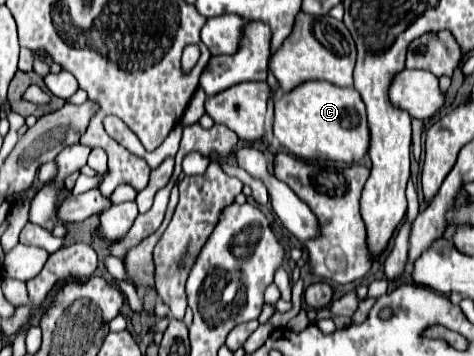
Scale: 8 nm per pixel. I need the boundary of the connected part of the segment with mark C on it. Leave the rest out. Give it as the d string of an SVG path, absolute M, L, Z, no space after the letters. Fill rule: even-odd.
M305 82L275 100L275 138L291 154L303 160L331 160L357 164L369 152L367 110L355 88L339 88L327 82Z

